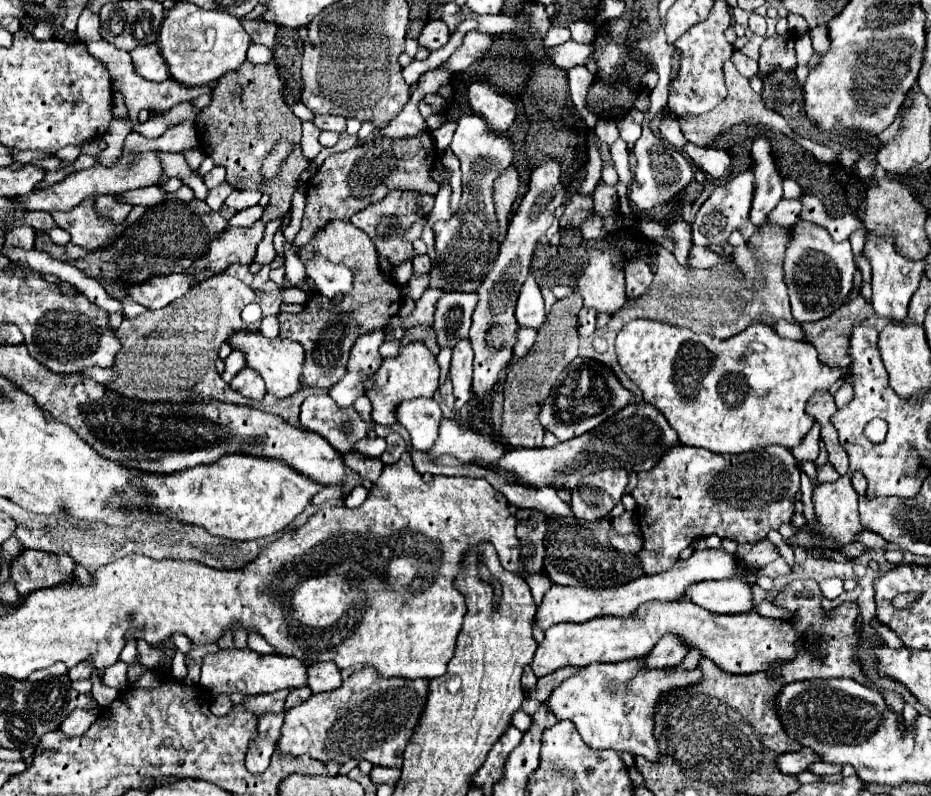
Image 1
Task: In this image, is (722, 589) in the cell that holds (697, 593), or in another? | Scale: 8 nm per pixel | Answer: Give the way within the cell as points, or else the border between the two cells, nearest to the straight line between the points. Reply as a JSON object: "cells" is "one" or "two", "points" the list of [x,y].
{"cells":"one","points":[[710,589]]}

